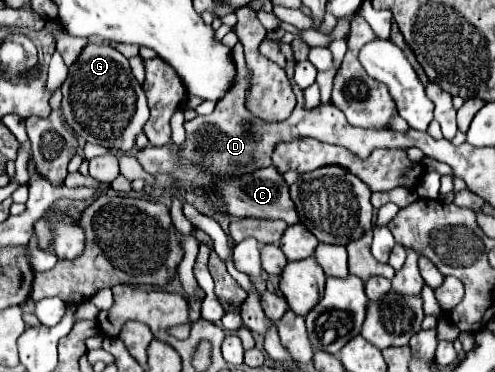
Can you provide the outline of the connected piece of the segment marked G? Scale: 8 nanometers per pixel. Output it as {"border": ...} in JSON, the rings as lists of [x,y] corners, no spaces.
{"border":[[[90,42],[82,50],[78,62],[68,68],[68,78],[64,80],[62,88],[53,93],[49,102],[51,109],[59,108],[61,101],[64,120],[74,134],[86,142],[100,144],[116,152],[120,150],[124,154],[134,148],[134,140],[148,120],[144,90],[138,88],[128,60],[110,44]]]}

